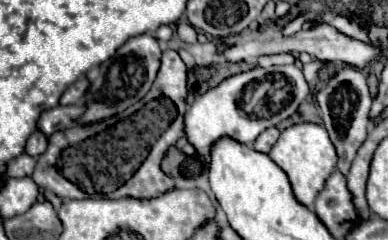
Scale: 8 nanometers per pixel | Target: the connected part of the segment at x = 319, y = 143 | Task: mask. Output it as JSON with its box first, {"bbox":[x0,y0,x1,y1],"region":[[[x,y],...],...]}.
{"bbox":[268,123,336,208],"region":[[[300,123],[282,130],[278,142],[272,146],[270,154],[268,154],[280,168],[286,168],[286,176],[290,178],[292,184],[292,192],[296,196],[296,200],[300,204],[304,204],[306,208],[314,208],[314,198],[318,196],[318,192],[324,188],[326,178],[330,176],[330,172],[336,166],[336,150],[328,138],[328,132],[314,123]]]}

